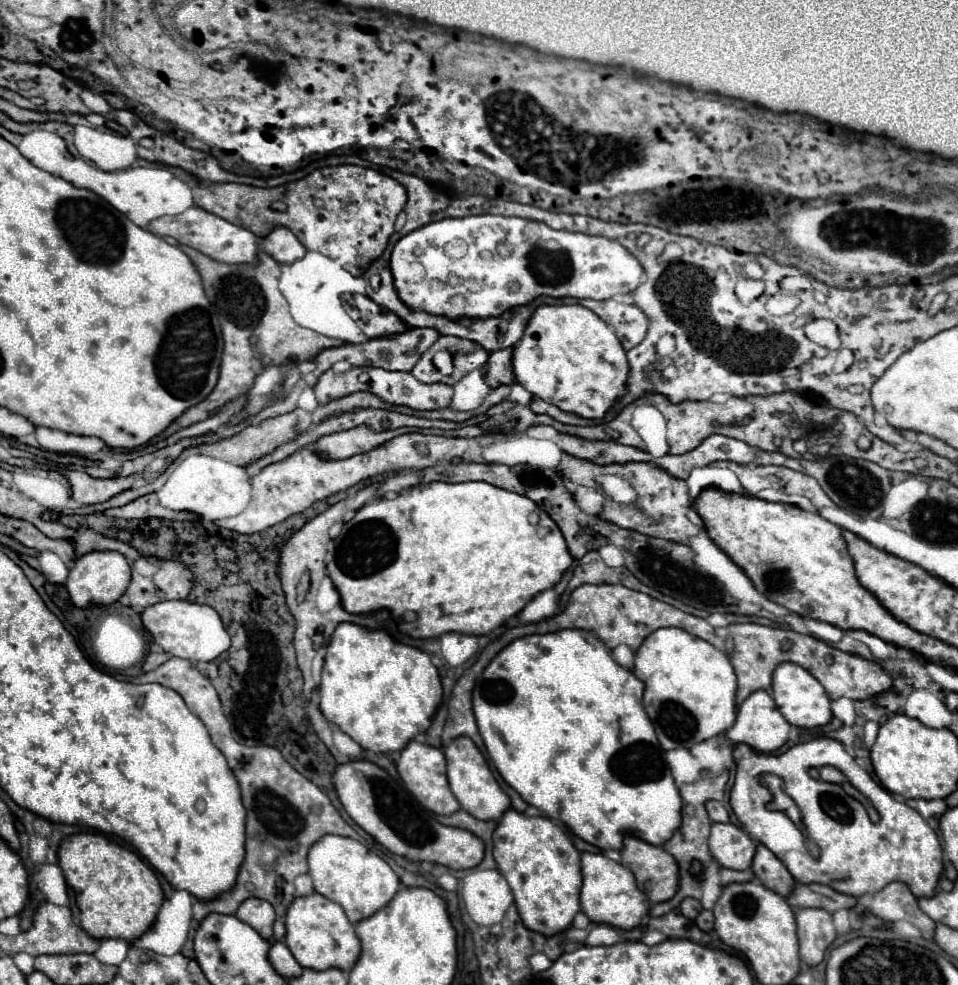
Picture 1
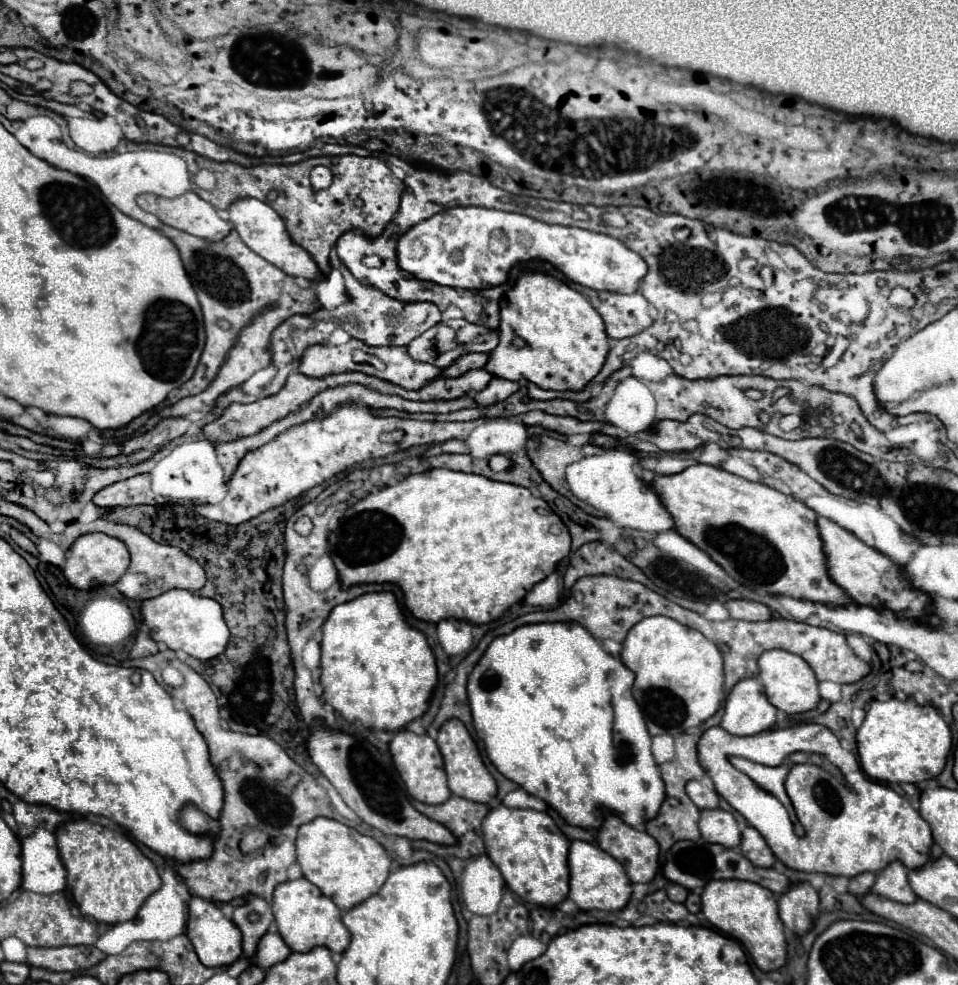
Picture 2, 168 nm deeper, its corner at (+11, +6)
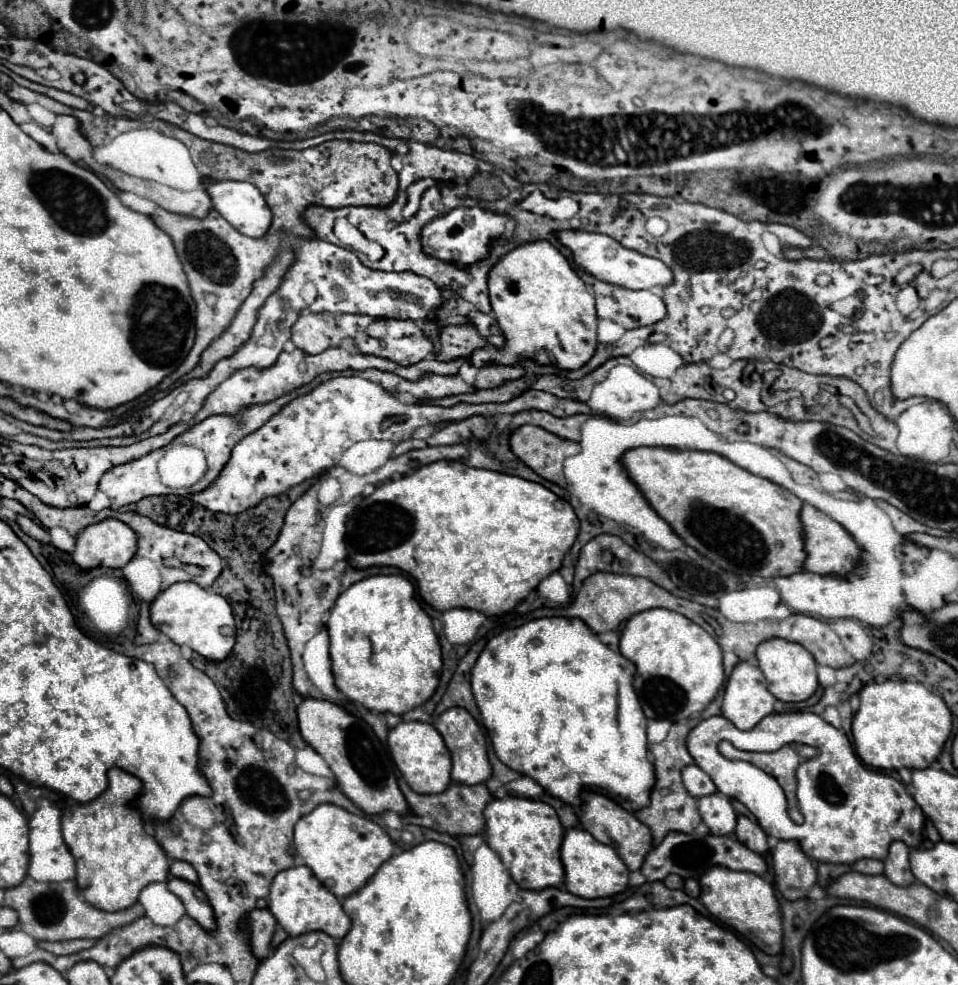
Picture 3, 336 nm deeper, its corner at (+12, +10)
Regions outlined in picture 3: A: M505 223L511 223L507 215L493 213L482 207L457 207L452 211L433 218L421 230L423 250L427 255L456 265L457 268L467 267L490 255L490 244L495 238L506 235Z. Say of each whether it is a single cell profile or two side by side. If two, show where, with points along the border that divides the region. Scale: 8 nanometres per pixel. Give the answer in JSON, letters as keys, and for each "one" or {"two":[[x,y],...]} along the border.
{"A":"one"}

